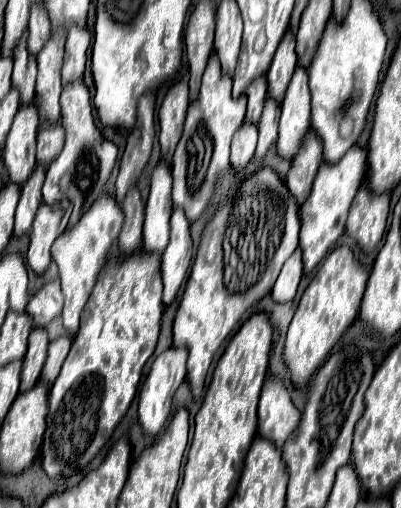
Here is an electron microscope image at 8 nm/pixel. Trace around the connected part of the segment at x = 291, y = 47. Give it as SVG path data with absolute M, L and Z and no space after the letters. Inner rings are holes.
M289 28L273 56L271 68L267 72L269 82L269 98L275 98L275 102L281 102L287 90L287 84L291 80L291 74L297 66L297 54L295 54L295 32Z

